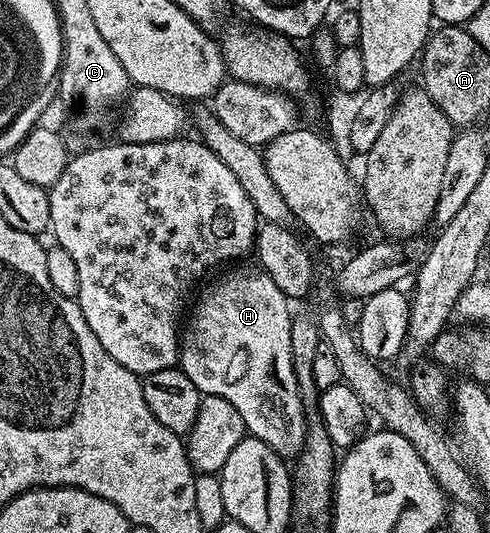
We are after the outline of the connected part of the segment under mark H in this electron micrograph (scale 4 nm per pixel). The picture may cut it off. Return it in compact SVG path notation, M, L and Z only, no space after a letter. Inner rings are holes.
M242 263L238 265L238 273L233 268L224 273L201 295L192 313L180 343L179 366L199 394L220 395L231 403L244 420L249 436L268 444L284 459L295 458L306 442L308 413L300 399L292 363L291 319L294 313L291 302L282 301L284 293L259 266Z

